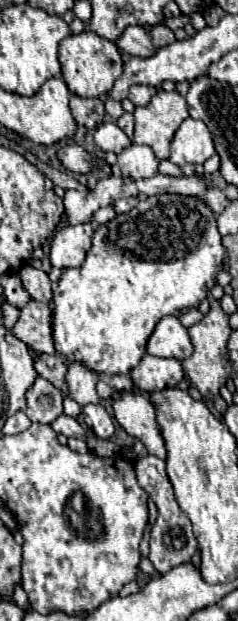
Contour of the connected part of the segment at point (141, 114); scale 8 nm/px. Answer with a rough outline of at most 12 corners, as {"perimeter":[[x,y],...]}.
{"perimeter":[[160,90],[136,108],[132,140],[156,158],[170,156],[174,132],[188,118],[176,90]]}

